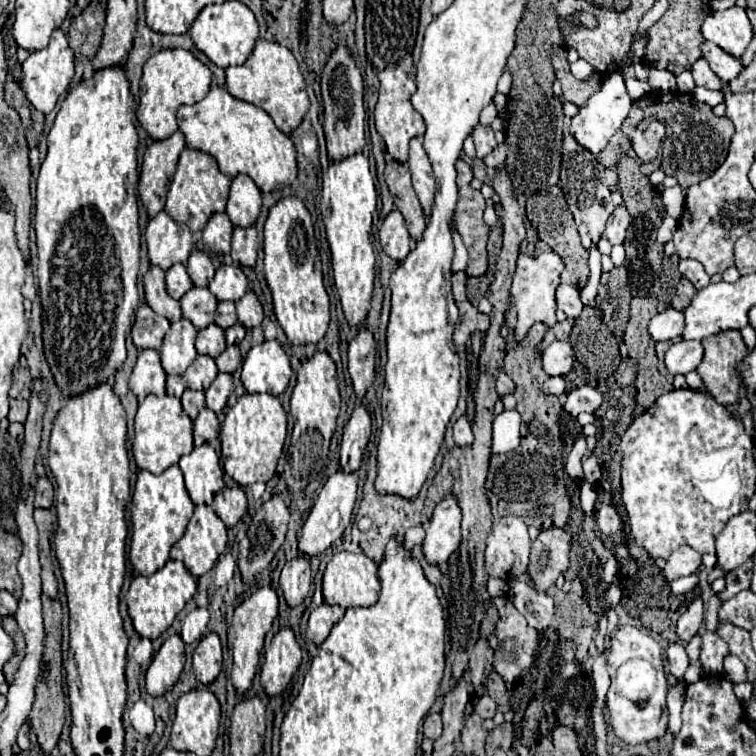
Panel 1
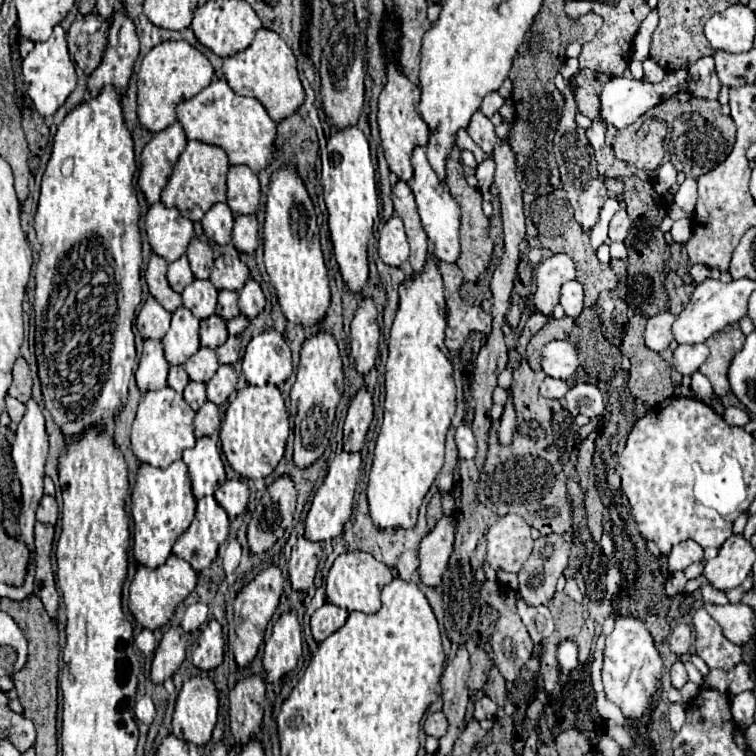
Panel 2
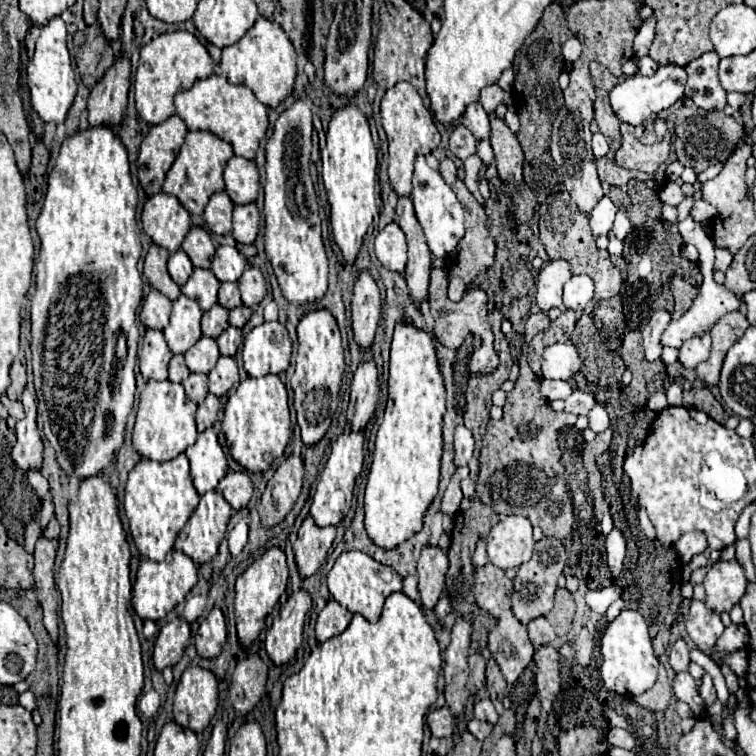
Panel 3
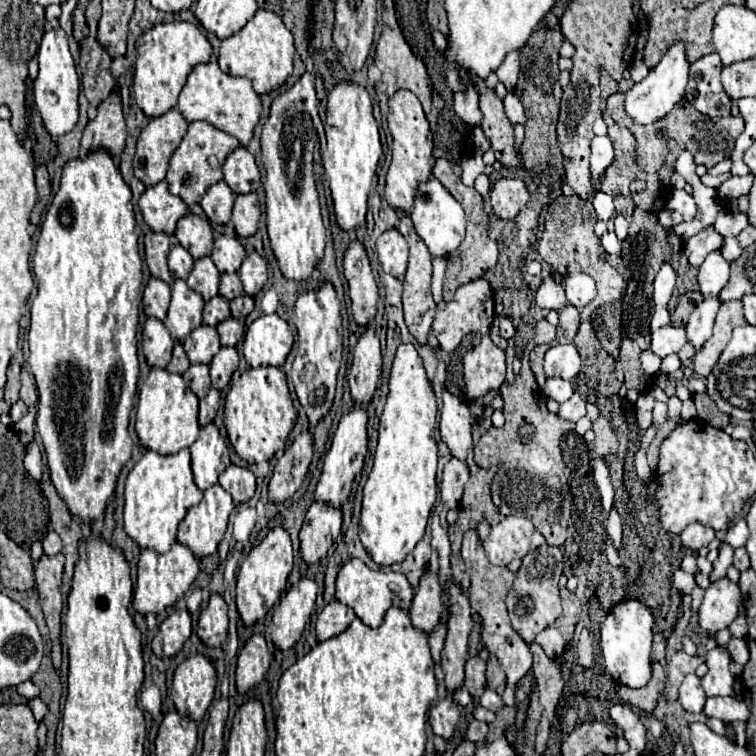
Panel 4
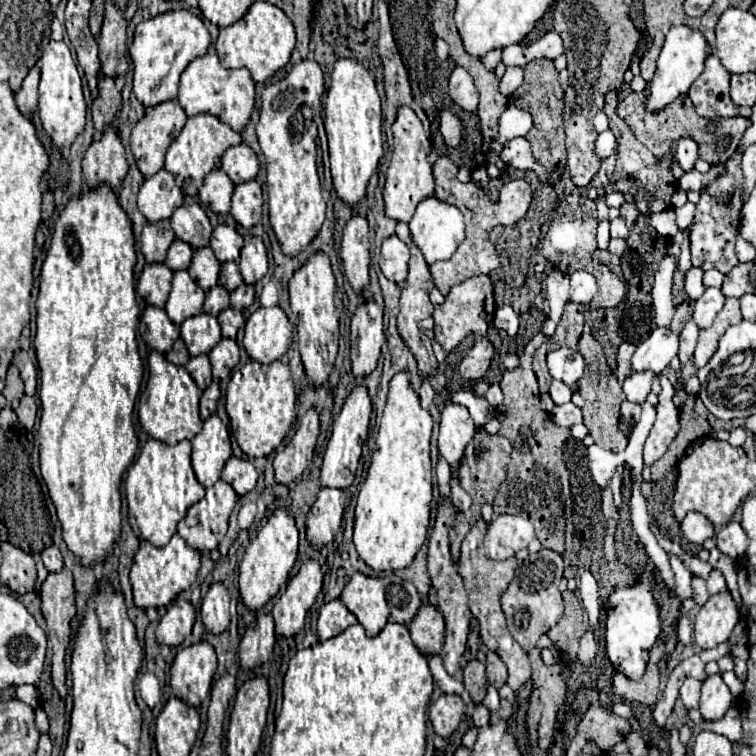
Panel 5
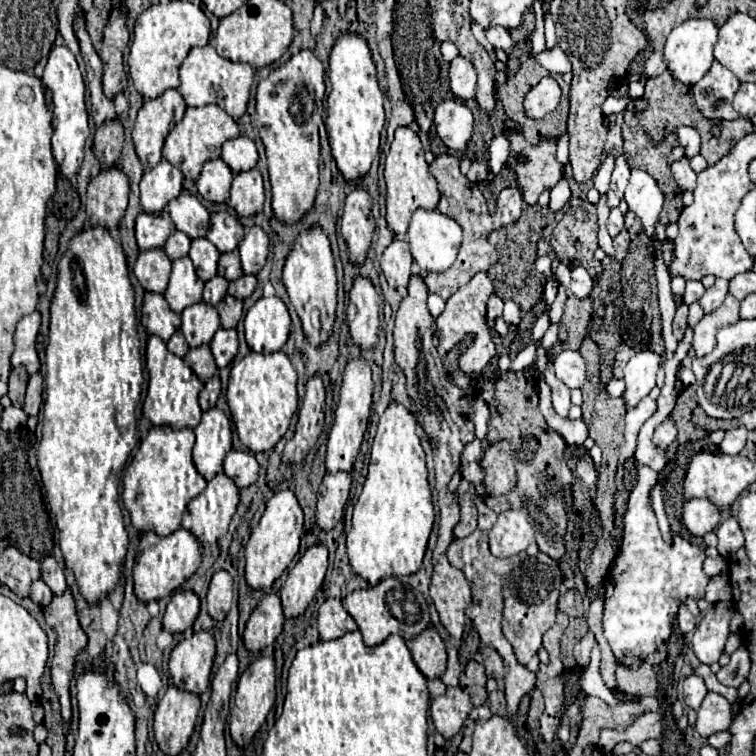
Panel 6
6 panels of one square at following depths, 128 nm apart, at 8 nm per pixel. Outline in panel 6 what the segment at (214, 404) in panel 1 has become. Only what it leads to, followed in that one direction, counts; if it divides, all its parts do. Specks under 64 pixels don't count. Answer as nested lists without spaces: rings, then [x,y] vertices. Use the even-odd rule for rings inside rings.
[[[218,328],[216,334],[214,334],[214,338],[212,338],[212,342],[210,342],[210,348],[212,348],[212,354],[216,358],[218,368],[228,366],[234,360],[236,352],[238,352],[236,330],[234,328],[230,328],[230,330]]]

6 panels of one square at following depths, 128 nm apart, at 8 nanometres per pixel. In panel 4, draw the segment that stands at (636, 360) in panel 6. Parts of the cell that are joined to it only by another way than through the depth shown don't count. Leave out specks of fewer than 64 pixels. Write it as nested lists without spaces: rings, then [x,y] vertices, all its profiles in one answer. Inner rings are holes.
[[[660,328],[650,334],[650,352],[666,358],[668,354],[680,352],[686,342],[684,328]]]

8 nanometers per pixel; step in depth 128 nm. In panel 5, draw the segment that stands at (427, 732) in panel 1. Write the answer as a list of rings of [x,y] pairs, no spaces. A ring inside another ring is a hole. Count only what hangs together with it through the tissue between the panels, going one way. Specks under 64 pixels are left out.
[[[442,694],[436,702],[430,704],[428,716],[436,734],[448,738],[464,718],[464,702],[456,694]]]

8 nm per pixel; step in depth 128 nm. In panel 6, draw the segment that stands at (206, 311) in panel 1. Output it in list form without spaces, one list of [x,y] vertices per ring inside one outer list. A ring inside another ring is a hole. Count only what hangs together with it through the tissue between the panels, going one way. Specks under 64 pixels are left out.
[[[194,238],[188,256],[194,262],[196,274],[204,282],[210,280],[212,276],[216,276],[216,264],[218,264],[220,252],[216,252],[216,248],[212,248],[212,244],[208,244],[206,238]]]

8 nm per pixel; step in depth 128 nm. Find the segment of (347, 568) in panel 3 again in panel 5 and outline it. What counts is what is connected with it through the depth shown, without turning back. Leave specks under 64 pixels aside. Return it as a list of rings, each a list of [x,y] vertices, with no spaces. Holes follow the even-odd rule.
[[[356,572],[352,576],[352,580],[346,584],[340,600],[358,618],[358,622],[364,626],[366,636],[378,636],[382,632],[384,624],[390,624],[390,622],[408,626],[422,606],[420,594],[414,588],[414,584],[402,580],[394,574],[382,576],[382,578],[370,578],[370,576],[364,576],[364,574]]]

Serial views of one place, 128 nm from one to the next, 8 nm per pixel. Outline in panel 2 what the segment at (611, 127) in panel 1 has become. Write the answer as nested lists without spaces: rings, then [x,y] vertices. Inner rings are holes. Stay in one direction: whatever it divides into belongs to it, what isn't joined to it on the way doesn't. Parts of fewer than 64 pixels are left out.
[[[674,70],[674,72],[666,72],[662,82],[648,82],[646,78],[636,80],[636,78],[624,78],[624,76],[614,76],[602,90],[600,100],[602,100],[602,118],[608,124],[614,124],[616,128],[626,128],[632,122],[636,122],[644,112],[648,112],[650,108],[658,106],[660,102],[672,98],[674,94],[680,92],[680,84],[686,82],[688,72],[686,70]],[[594,122],[592,128],[586,130],[586,136],[588,136],[588,140],[590,140],[590,144],[592,144],[594,150],[598,150],[598,148],[604,146],[604,126],[600,122]]]

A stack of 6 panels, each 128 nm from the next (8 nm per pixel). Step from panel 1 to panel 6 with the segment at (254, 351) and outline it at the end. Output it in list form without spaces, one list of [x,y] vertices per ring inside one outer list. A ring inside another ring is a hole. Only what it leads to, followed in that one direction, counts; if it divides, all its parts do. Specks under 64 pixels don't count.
[[[262,296],[246,312],[246,342],[252,350],[270,354],[280,350],[288,340],[290,314],[278,296]]]

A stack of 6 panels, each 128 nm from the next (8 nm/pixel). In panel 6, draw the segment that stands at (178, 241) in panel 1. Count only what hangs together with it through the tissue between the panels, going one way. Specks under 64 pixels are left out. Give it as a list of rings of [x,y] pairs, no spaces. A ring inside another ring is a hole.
[[[164,158],[158,166],[146,168],[140,180],[140,202],[144,212],[162,212],[166,204],[182,192],[182,180],[182,172]]]

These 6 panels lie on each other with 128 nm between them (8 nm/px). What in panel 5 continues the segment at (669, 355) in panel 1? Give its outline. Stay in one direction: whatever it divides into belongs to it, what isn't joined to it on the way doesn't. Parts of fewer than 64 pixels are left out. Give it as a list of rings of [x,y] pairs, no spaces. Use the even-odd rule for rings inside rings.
[[[708,288],[704,292],[702,298],[698,298],[694,302],[694,322],[698,324],[698,328],[708,328],[712,326],[716,314],[722,310],[724,306],[724,294],[720,288]]]

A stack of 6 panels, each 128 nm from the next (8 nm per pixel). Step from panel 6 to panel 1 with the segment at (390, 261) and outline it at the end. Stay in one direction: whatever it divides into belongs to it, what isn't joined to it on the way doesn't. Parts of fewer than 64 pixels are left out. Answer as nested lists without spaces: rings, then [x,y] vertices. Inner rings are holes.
[[[392,210],[386,220],[382,222],[380,230],[380,246],[382,250],[396,262],[402,262],[408,252],[410,252],[410,236],[406,232],[406,224],[404,224],[404,216],[398,210]]]

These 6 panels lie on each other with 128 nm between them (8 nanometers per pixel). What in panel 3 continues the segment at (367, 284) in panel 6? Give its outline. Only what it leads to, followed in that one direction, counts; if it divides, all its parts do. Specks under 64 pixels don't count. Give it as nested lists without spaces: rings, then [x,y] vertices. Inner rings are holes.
[[[364,360],[358,364],[352,386],[350,386],[350,406],[348,406],[348,424],[352,430],[362,430],[372,418],[378,402],[378,368],[374,360]]]

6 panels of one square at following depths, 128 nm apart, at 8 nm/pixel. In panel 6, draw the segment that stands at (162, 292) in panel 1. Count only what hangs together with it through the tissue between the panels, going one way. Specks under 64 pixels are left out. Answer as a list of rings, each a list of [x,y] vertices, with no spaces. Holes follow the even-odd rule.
[[[166,210],[156,214],[140,212],[136,218],[136,240],[140,250],[162,248],[172,232],[174,232],[174,224]]]

